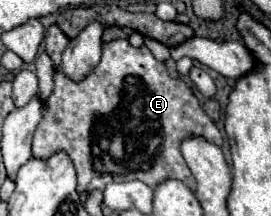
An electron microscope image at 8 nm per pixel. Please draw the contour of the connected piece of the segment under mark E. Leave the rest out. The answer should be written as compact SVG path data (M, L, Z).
M116 39L102 45L102 61L96 69L84 77L84 81L74 83L62 71L56 69L54 93L48 99L48 109L40 125L34 131L32 157L48 159L52 153L64 151L78 175L78 193L90 193L94 189L104 189L108 183L122 183L140 179L150 187L156 187L168 179L182 181L188 189L196 189L196 181L184 163L180 153L180 141L184 137L204 137L214 145L222 145L222 133L212 123L212 119L202 111L192 89L182 79L172 79L166 65L150 53L148 47L132 47L126 39Z

